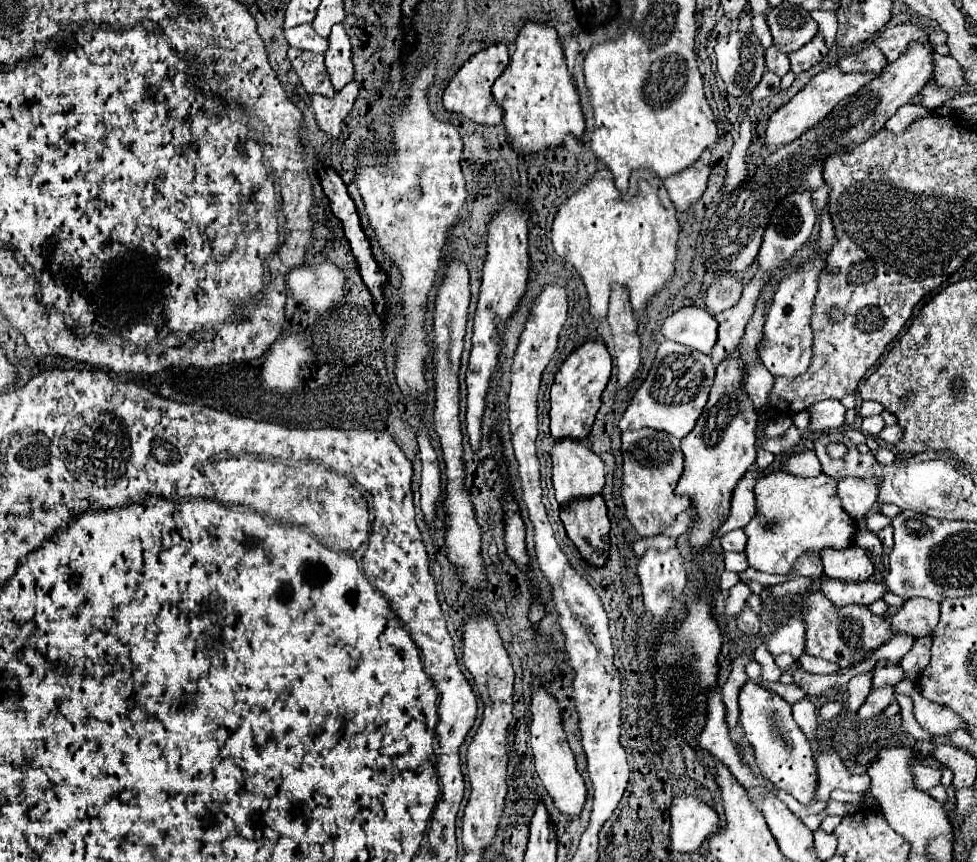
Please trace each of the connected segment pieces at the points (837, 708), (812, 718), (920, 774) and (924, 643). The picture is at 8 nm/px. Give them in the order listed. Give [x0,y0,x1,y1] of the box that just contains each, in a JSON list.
[[820,701,843,721],[792,698,818,740],[912,764,942,790],[900,638,932,680]]

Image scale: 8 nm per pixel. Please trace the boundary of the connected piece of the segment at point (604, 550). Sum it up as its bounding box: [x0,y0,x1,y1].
[560,498,610,568]

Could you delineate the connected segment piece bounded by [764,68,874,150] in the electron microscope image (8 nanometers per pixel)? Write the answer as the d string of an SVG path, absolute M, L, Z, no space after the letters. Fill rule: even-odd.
M828 68L820 74L816 74L788 104L784 104L782 108L778 108L770 120L768 120L768 128L766 128L766 148L768 150L774 150L778 146L784 146L784 144L790 144L792 140L800 138L806 130L810 130L812 126L816 126L818 122L822 122L830 112L832 108L846 96L854 94L856 90L860 90L864 84L868 84L870 80L874 78L872 72L856 72L856 74L844 74L840 72L838 68Z

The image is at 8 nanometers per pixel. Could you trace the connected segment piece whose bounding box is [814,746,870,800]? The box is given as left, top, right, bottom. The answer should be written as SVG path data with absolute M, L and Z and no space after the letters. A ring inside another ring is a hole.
M824 746L820 750L820 756L816 758L816 770L818 770L818 788L814 800L828 800L834 788L842 788L846 792L856 794L870 792L870 776L848 772L846 766L842 764L840 752L836 752L832 746Z

